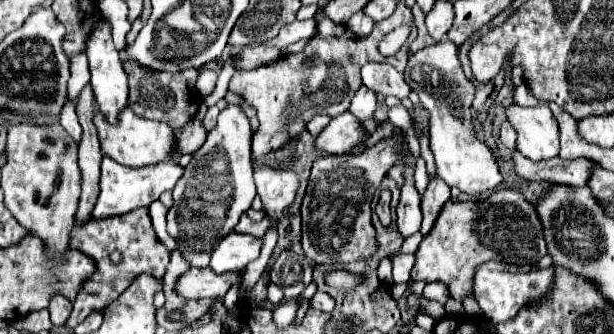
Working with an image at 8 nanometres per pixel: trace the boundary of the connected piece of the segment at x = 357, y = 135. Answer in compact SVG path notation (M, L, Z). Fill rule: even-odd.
M344 112L332 118L330 124L318 134L318 138L314 140L314 148L322 154L346 154L364 140L364 128L350 112Z

